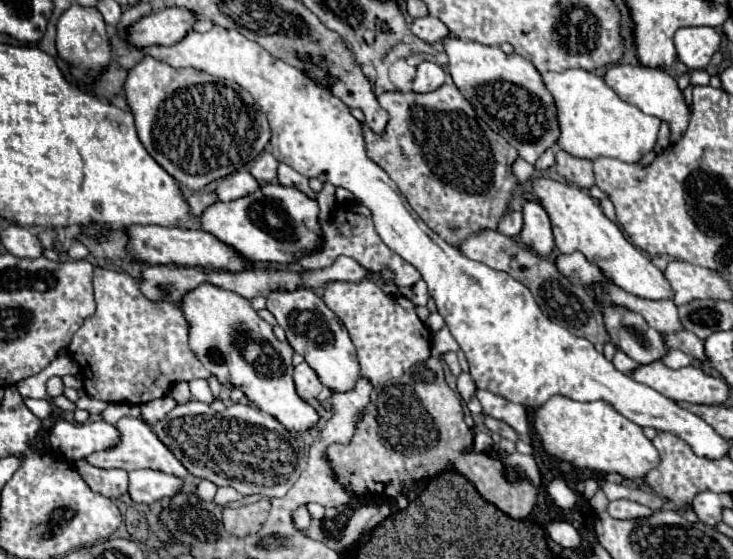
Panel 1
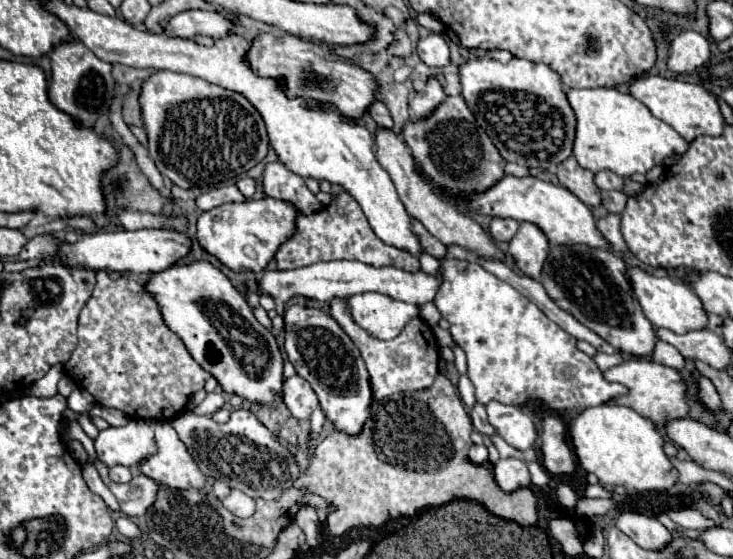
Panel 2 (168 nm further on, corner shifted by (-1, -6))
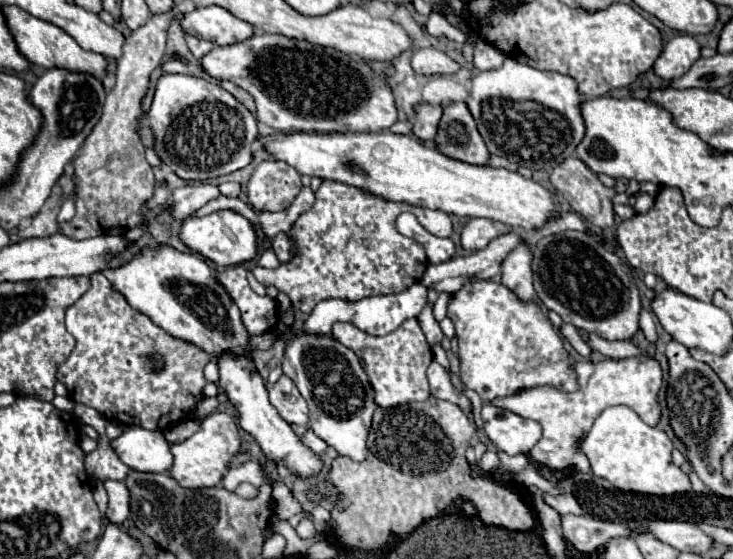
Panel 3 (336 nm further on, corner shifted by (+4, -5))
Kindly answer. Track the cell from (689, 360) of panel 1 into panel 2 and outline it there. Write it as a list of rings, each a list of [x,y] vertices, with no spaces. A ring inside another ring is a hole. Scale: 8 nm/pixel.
[[[657,339],[657,343],[655,343],[653,361],[663,363],[663,365],[673,367],[673,369],[683,369],[683,365],[685,365],[683,355],[681,355],[681,353],[679,353],[679,351],[677,351],[673,345],[669,345],[669,343],[661,341],[661,339]]]

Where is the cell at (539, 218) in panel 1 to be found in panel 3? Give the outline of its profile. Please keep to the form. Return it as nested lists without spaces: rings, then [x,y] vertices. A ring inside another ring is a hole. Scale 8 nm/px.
[[[520,240],[520,244],[502,262],[502,284],[508,286],[524,302],[530,302],[534,298],[530,264],[532,250],[524,240]]]

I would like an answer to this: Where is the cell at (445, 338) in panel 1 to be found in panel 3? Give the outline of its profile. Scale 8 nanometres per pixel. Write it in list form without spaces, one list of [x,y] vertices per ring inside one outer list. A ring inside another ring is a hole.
[[[440,294],[440,298],[436,300],[436,304],[434,304],[434,318],[436,318],[436,322],[442,322],[446,318],[448,298],[450,298],[450,294]]]

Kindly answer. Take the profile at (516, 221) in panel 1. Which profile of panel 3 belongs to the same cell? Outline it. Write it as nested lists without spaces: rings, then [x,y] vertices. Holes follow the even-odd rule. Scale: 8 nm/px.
[[[472,218],[462,230],[462,246],[466,250],[482,250],[494,238],[508,234],[510,230],[512,228],[502,222],[494,222],[488,218]]]

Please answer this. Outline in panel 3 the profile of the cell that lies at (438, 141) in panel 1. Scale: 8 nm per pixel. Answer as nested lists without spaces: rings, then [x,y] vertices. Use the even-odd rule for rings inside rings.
[[[454,102],[444,108],[434,148],[454,160],[474,166],[486,166],[490,160],[490,152],[464,102]]]

